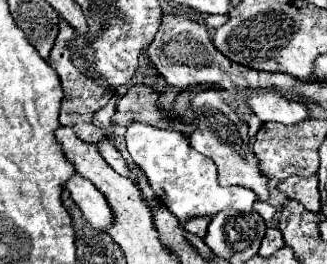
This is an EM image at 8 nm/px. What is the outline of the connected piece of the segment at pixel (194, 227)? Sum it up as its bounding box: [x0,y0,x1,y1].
[185,218,211,236]

